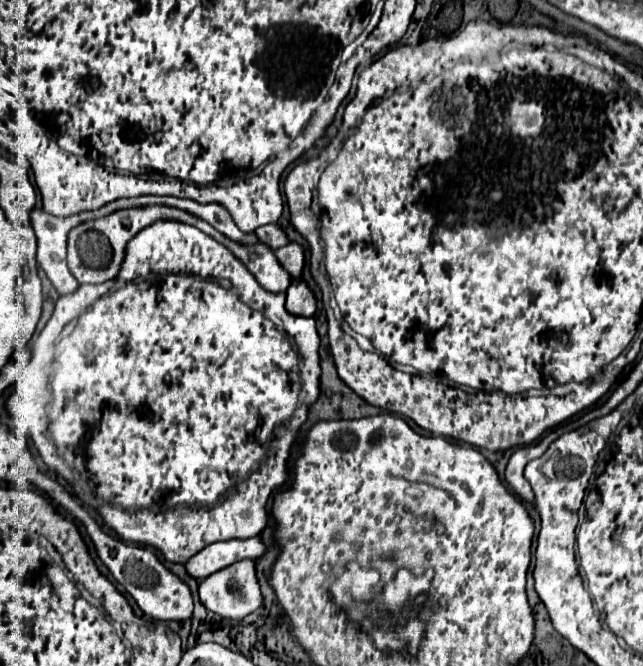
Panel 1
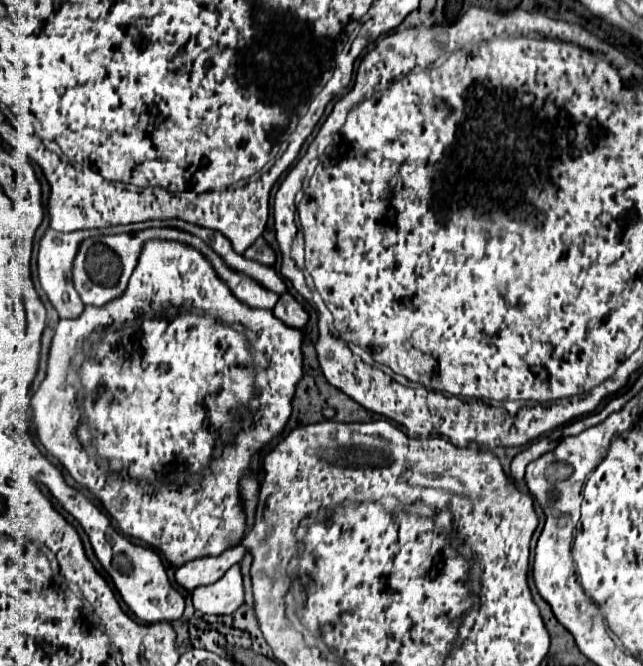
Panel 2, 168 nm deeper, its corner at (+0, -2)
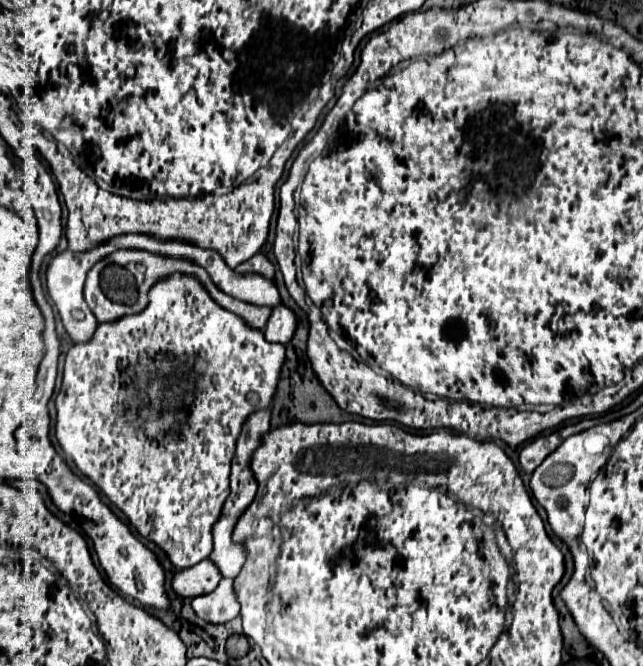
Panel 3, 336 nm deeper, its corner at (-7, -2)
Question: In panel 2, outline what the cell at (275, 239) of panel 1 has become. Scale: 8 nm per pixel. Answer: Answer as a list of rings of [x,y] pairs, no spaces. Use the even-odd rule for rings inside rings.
[[[262,236],[244,252],[244,256],[252,258],[252,260],[258,260],[262,264],[274,264],[276,262],[276,252],[272,250],[272,246]]]

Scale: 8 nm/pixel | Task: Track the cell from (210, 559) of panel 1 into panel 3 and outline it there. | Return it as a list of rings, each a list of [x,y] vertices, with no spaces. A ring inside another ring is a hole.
[[[203,560],[191,568],[175,572],[171,588],[181,598],[195,598],[215,590],[219,582],[221,582],[221,572],[217,570],[217,566],[211,560]]]

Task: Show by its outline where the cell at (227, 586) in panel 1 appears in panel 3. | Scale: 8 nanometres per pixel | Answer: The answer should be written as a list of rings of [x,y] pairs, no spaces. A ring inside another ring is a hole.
[[[221,580],[219,586],[203,596],[191,600],[191,608],[199,618],[211,624],[227,624],[239,614],[239,604],[233,592],[233,580]]]

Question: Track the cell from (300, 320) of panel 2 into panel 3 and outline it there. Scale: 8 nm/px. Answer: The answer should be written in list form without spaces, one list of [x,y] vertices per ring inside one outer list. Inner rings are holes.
[[[279,304],[279,306],[273,308],[271,318],[267,320],[267,326],[265,326],[263,334],[267,336],[267,342],[287,344],[293,338],[295,328],[297,328],[297,320],[295,320],[293,310]]]

